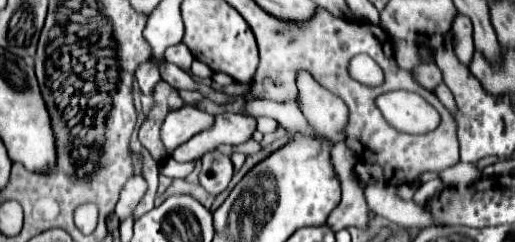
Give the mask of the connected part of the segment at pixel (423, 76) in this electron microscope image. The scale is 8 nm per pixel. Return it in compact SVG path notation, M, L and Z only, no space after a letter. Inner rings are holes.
M418 64L414 70L412 70L414 78L428 90L432 90L436 84L442 82L442 74L438 68L434 68L434 64Z

